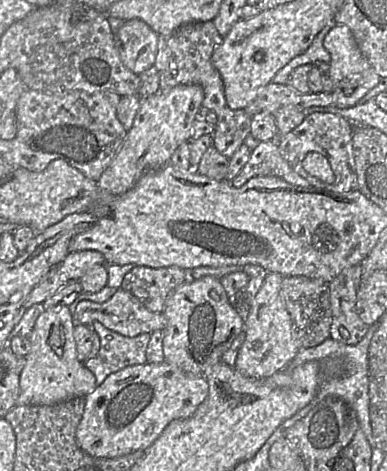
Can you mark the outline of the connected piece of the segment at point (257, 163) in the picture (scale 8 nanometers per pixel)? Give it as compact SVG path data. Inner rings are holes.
M276 139L260 141L240 173L230 182L240 187L257 176L275 176L294 186L310 189L309 182L283 158Z

